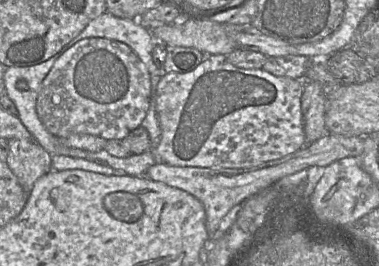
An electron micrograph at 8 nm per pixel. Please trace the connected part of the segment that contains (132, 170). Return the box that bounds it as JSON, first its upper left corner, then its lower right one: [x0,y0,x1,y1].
[89,150,156,176]

